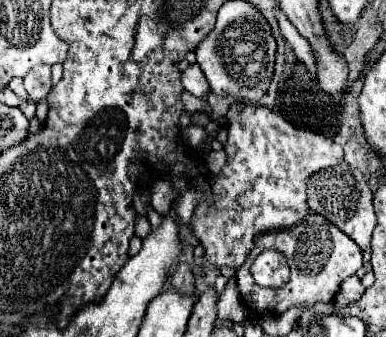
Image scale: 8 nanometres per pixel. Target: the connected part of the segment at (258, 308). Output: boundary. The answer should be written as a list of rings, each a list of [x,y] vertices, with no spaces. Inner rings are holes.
[[[309,212],[307,214],[307,222],[293,226],[293,228],[285,228],[285,230],[271,230],[261,234],[255,240],[253,250],[249,252],[245,264],[237,270],[235,278],[237,278],[237,286],[239,292],[243,296],[243,300],[247,302],[247,306],[251,310],[255,310],[257,314],[265,314],[271,312],[273,314],[281,314],[291,306],[299,306],[299,304],[319,304],[319,302],[333,302],[335,294],[341,286],[341,282],[349,276],[353,276],[361,266],[363,266],[363,258],[361,258],[361,250],[359,246],[345,234],[341,232],[337,226],[333,226],[329,220],[325,220],[323,216]],[[265,248],[275,248],[279,252],[283,252],[291,264],[291,278],[285,286],[281,288],[263,288],[257,286],[253,276],[251,276],[251,264],[253,260],[265,250]]]

